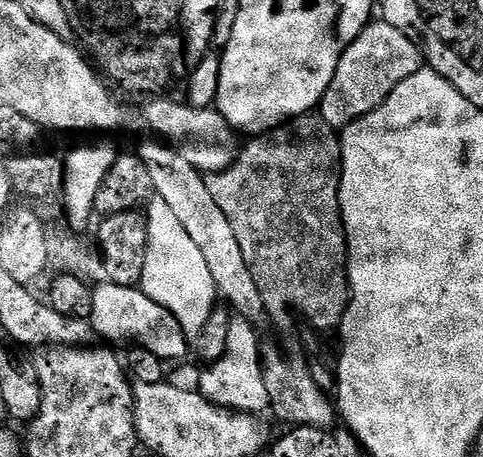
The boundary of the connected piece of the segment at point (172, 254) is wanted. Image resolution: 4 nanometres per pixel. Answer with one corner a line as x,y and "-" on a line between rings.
153,198
147,204
146,214
150,241
146,249
146,269
142,269
139,290
170,313
174,313
178,325
182,325
185,333
190,337
195,336
206,329
206,321
210,321
212,308
218,303
214,277
210,277
206,257
202,257
202,249
194,245
190,233
182,229
182,221
178,221
178,216
170,209
170,205
166,205
166,201

